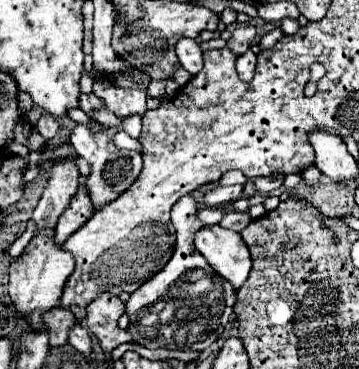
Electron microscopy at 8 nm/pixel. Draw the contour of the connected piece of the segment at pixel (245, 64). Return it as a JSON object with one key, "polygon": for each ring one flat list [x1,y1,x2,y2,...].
{"polygon":[[249,49,247,53,239,55,237,59,237,73,243,81,251,81,255,75,255,63,257,63,257,55]]}

